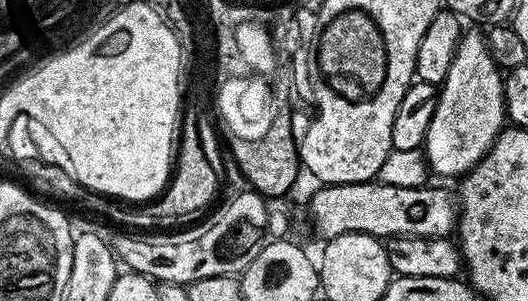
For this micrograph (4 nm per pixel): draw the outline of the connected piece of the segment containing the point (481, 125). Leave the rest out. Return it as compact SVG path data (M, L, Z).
M468 31L459 41L453 66L449 66L449 74L438 94L437 110L427 131L425 159L434 175L436 172L439 176L457 178L478 163L505 127L503 76L482 35Z

